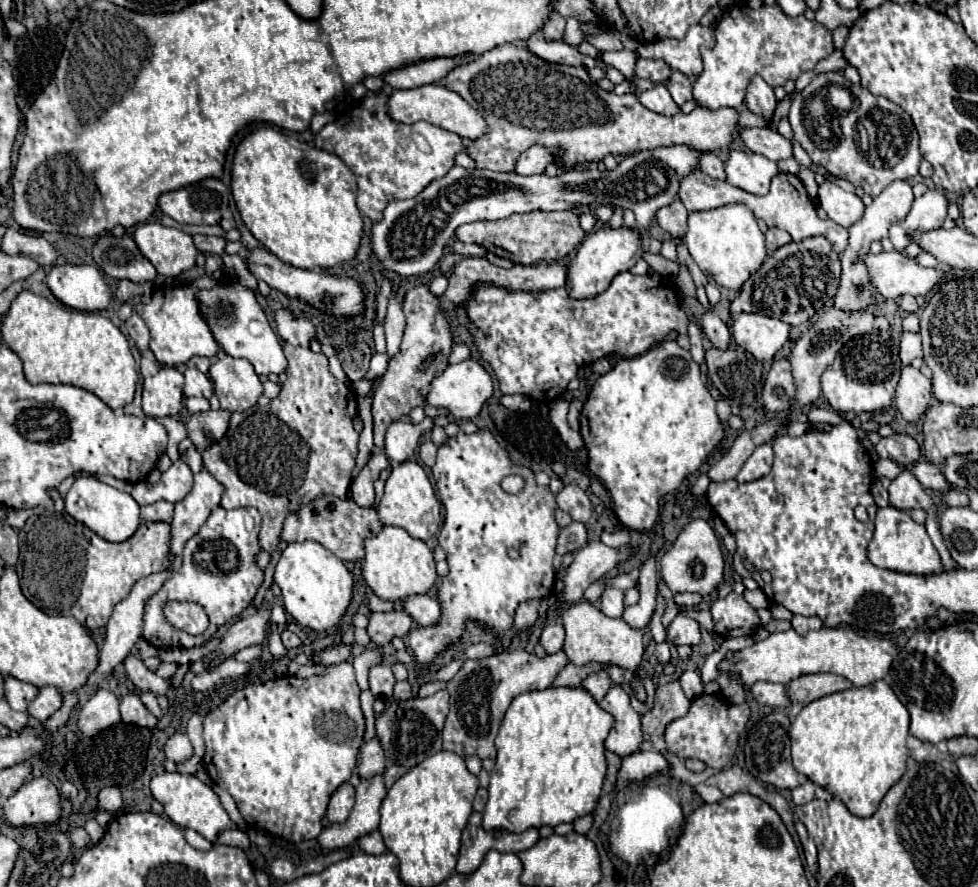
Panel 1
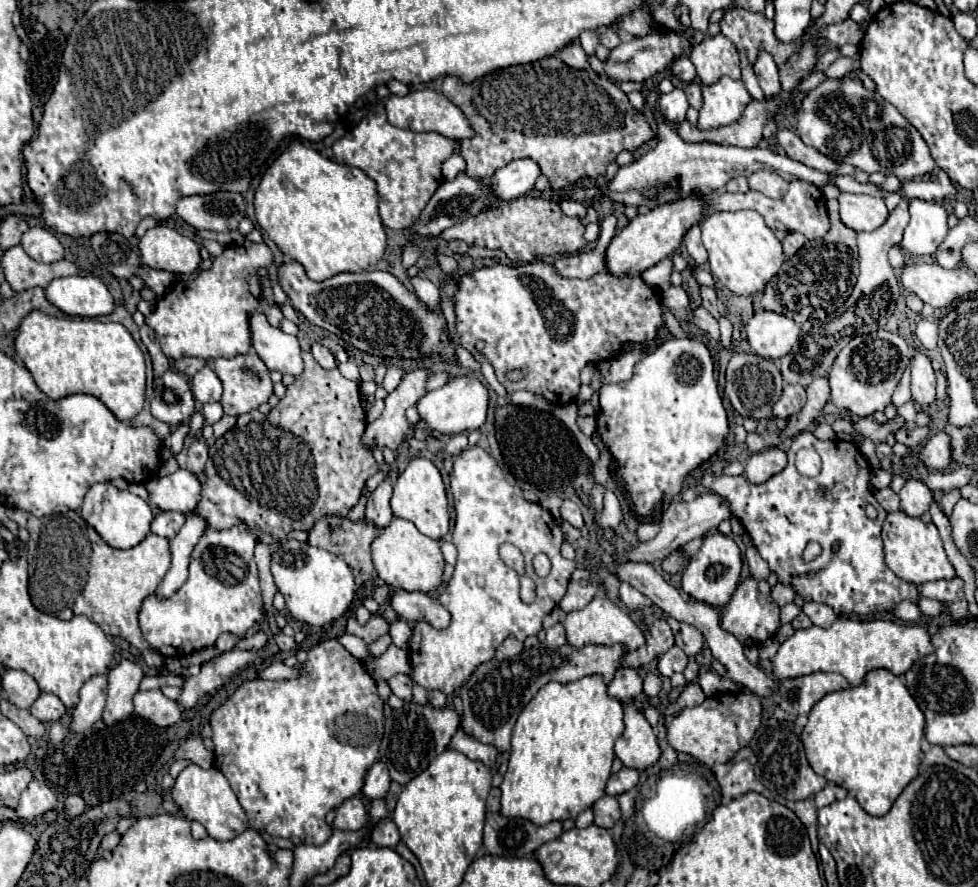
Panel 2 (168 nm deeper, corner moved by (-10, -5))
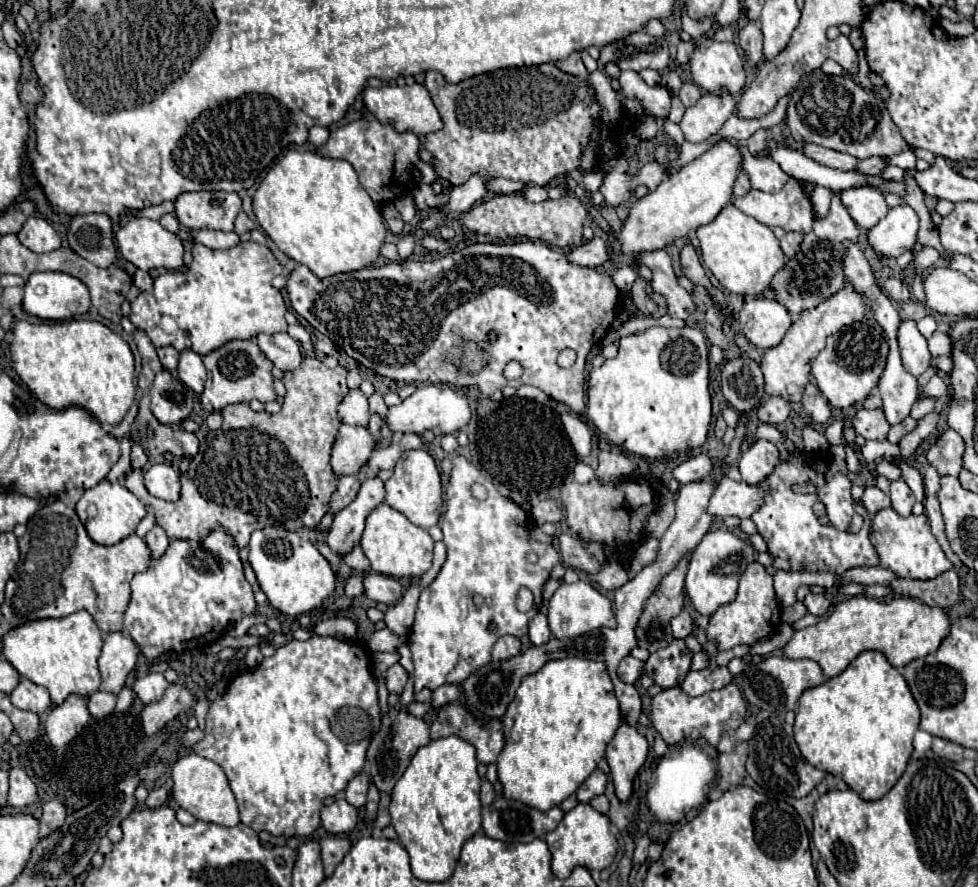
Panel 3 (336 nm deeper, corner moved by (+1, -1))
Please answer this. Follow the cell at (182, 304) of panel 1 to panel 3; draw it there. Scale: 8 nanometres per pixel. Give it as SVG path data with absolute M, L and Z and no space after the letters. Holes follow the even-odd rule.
M239 242L227 250L211 250L201 244L193 244L193 262L185 274L163 274L155 278L155 288L151 292L141 292L131 302L131 322L145 330L151 338L153 346L173 346L179 352L193 350L199 356L205 356L231 340L249 340L255 338L257 332L275 334L285 332L285 300L279 290L271 286L271 280L281 270L279 262L271 254L271 250L257 242Z

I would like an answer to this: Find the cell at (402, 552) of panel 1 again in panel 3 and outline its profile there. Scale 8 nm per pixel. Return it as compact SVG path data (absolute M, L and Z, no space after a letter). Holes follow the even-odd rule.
M389 504L377 506L373 514L369 514L365 532L361 536L361 548L371 562L371 570L395 578L417 578L431 568L433 558L433 540L427 530L411 524L401 512L393 510Z

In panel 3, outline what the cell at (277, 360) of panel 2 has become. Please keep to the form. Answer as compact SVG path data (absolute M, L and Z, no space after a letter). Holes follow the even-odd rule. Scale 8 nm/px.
M279 332L279 334L257 334L257 346L261 348L261 352L273 362L275 368L287 372L287 370L295 370L301 364L301 346L297 340L293 340L287 332Z

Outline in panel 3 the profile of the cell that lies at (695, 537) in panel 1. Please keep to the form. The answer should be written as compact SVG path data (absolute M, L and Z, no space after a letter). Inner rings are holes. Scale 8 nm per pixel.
M709 530L691 554L685 576L685 590L697 612L703 616L711 616L719 606L729 604L737 594L737 582L745 566L755 562L755 556L757 552L745 538L729 530Z

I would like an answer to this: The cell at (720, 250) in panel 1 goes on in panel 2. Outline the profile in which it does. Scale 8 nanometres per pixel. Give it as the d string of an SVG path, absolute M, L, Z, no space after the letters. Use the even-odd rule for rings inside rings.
M754 210L744 212L710 212L700 224L702 242L708 250L708 262L712 276L734 294L752 296L764 290L772 276L784 264L782 242L764 224L764 218Z

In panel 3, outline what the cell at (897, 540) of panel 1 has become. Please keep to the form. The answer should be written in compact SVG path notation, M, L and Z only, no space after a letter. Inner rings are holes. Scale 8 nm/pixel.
M893 508L879 510L873 516L871 526L871 542L879 554L881 566L895 572L899 578L913 578L913 580L929 580L937 578L939 574L953 568L953 564L943 554L939 542L931 534L929 520L925 514L921 516L899 516Z

